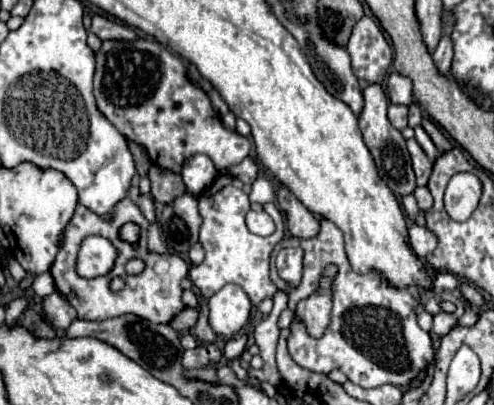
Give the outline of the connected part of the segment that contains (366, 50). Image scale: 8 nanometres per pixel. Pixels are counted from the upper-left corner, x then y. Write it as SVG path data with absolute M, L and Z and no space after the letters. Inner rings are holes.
M363 17L357 23L347 51L351 55L351 69L357 79L367 81L369 85L385 81L393 61L393 51L373 17Z

